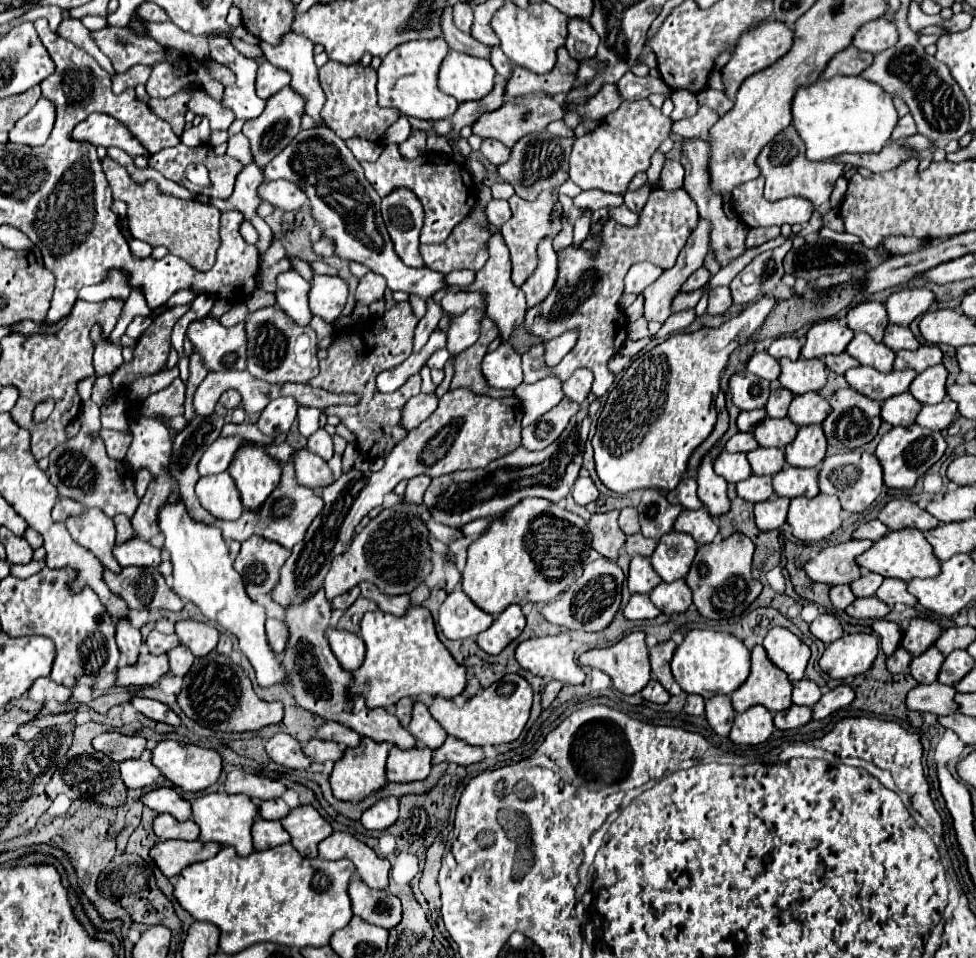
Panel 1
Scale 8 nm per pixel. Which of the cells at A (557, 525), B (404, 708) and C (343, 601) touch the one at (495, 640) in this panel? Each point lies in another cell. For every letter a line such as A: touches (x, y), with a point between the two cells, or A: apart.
A: touches (507, 607)
B: apart
C: apart

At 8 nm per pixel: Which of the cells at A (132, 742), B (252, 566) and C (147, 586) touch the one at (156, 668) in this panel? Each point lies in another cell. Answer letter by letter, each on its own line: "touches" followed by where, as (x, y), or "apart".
A: apart
B: apart
C: apart

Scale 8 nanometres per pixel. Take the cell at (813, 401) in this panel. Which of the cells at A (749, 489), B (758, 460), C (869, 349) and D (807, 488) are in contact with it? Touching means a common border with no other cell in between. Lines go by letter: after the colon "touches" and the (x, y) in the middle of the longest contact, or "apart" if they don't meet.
A: apart
B: apart
C: apart
D: apart

